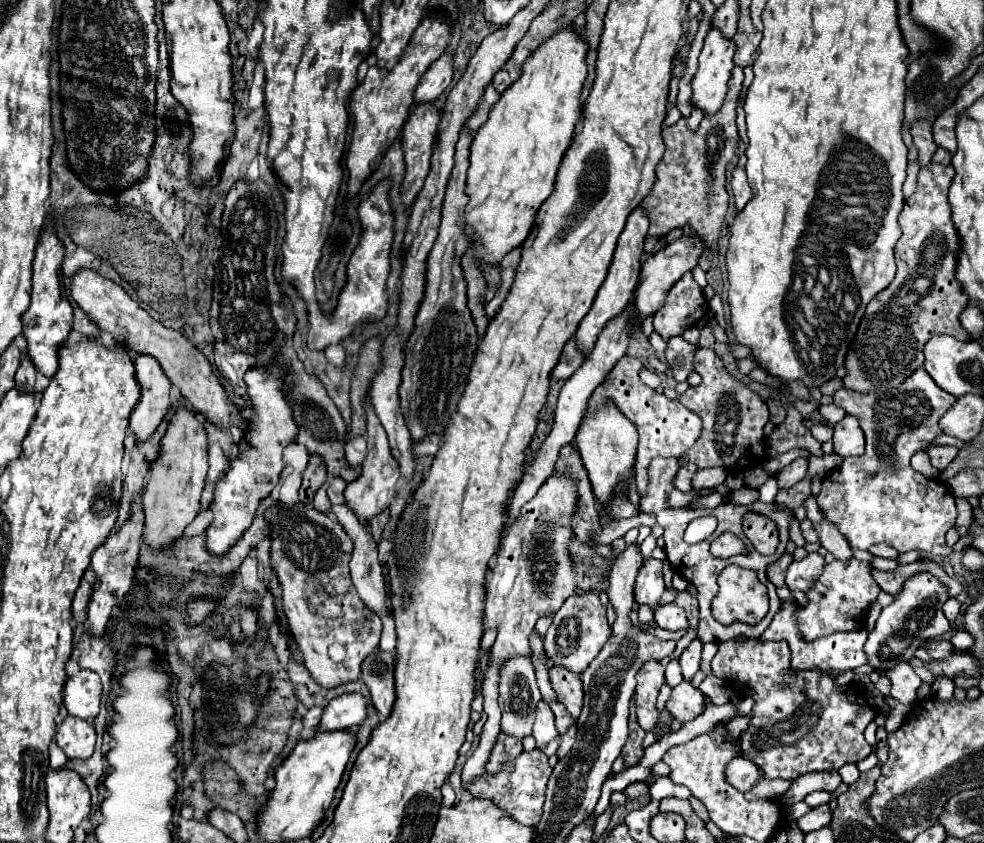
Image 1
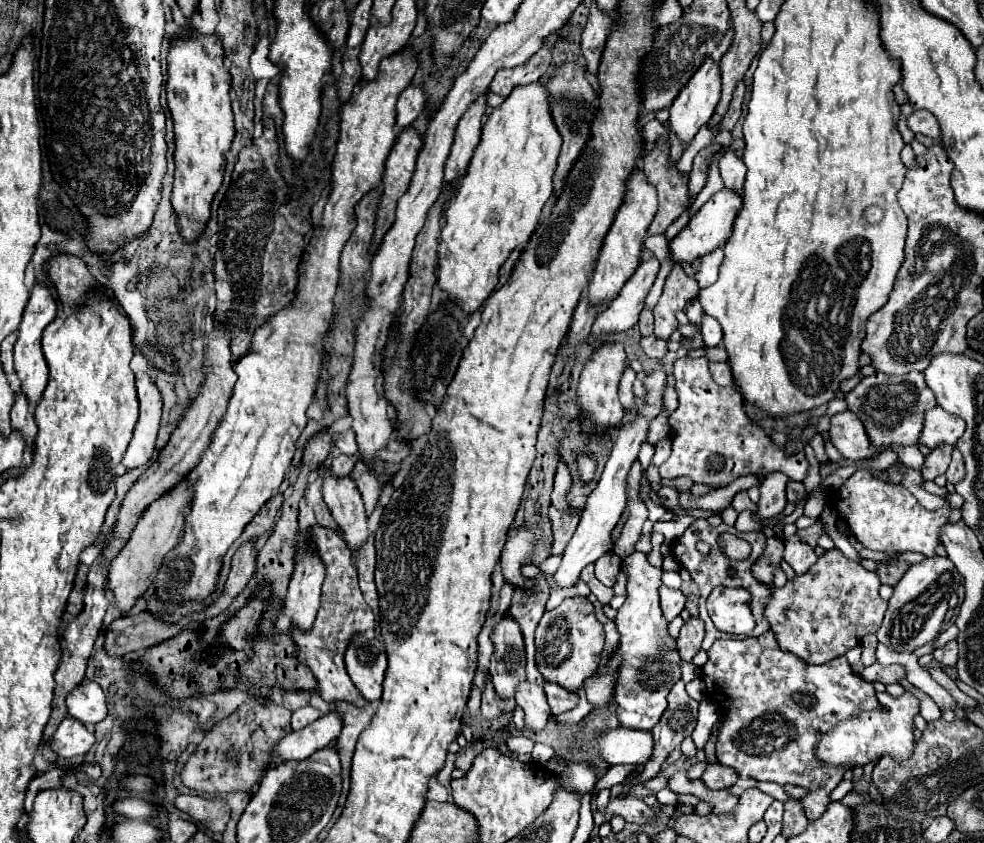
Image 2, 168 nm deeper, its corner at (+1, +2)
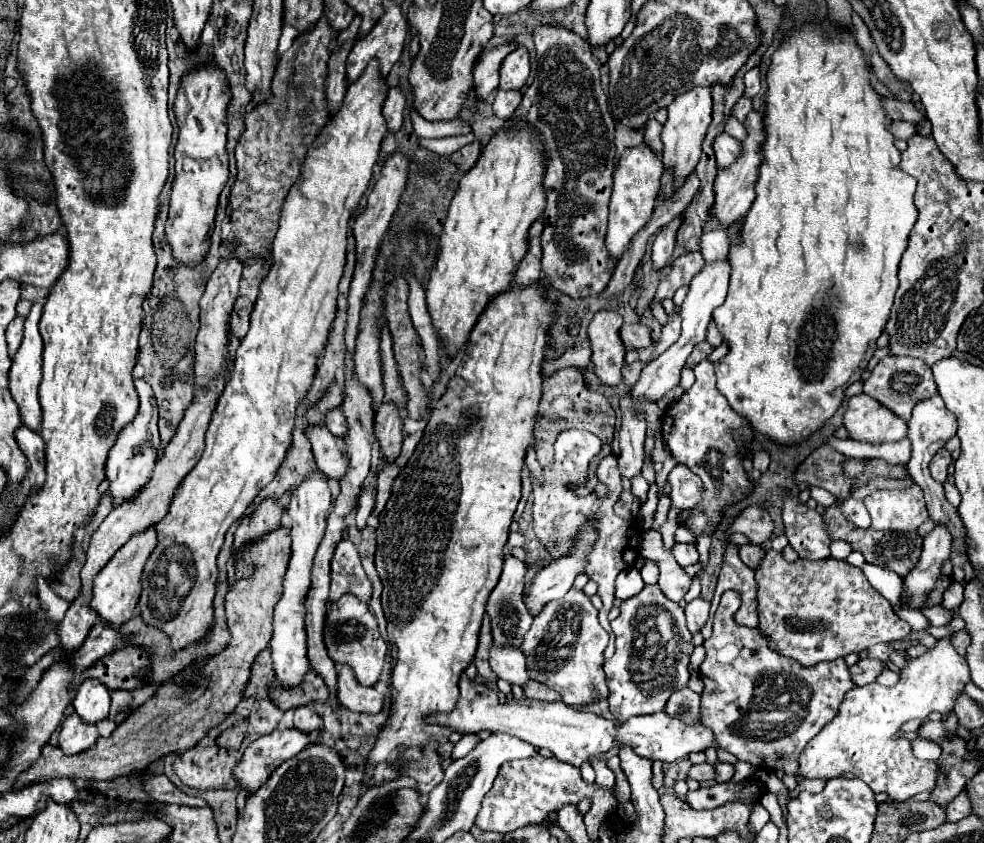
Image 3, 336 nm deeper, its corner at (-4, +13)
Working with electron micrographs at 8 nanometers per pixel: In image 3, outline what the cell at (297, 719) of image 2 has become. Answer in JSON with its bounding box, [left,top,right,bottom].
[294,707,322,733]

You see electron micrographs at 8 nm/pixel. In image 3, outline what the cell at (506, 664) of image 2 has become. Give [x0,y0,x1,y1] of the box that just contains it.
[486,553,532,647]

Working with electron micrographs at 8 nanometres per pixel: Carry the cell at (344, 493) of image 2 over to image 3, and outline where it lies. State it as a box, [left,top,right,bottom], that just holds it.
[304,425,348,481]

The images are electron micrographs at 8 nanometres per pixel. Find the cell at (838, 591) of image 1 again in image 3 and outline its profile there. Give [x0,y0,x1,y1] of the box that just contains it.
[756,551,910,667]

